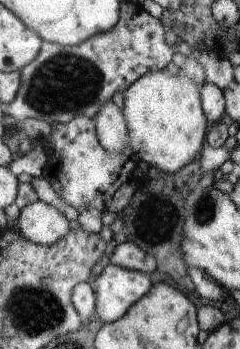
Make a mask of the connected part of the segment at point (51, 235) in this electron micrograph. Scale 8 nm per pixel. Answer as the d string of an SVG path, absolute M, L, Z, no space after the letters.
M41 200L21 208L17 221L19 232L38 245L54 245L72 231L66 215Z

